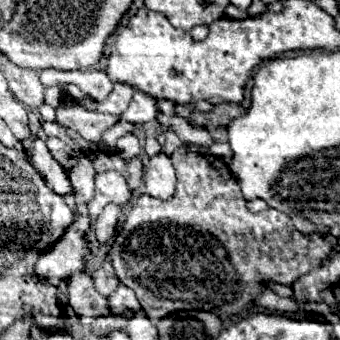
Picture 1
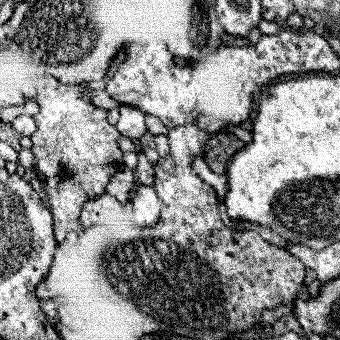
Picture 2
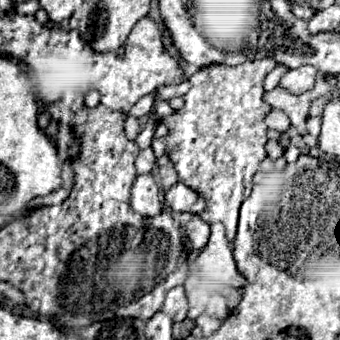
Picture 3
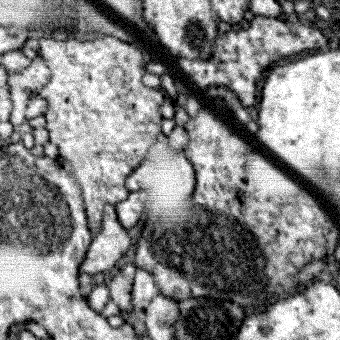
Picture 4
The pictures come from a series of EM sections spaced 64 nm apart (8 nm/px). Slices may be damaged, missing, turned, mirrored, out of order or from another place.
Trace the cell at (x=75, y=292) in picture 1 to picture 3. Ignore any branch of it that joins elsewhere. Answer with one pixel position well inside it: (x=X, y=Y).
(x=216, y=305)

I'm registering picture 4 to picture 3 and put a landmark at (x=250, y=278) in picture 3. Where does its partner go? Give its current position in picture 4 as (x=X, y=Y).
(x=68, y=265)

